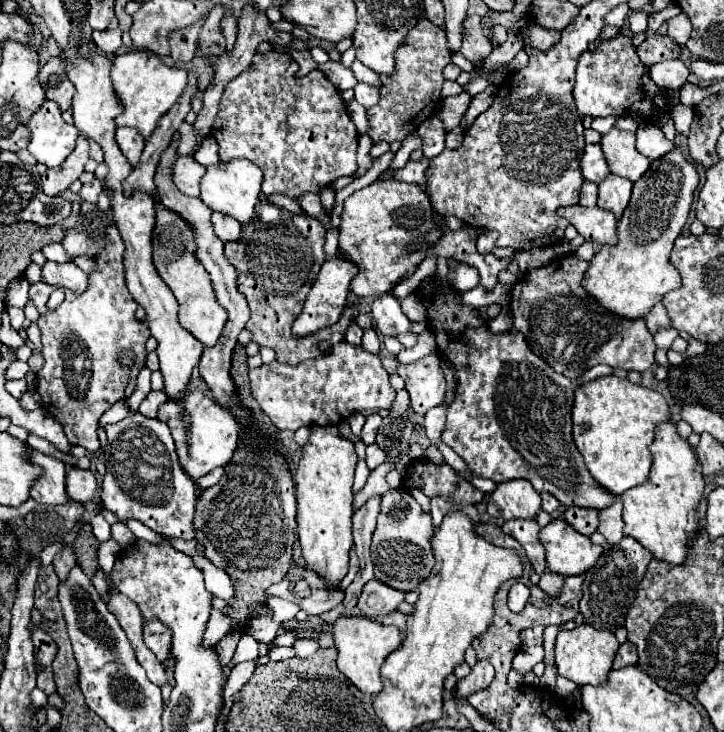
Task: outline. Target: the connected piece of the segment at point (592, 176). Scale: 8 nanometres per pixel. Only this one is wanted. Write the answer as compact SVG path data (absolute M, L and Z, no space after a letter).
M586 144L584 156L580 160L580 172L584 180L594 184L600 184L610 174L610 168L606 166L606 160L602 158L602 148L598 144Z

